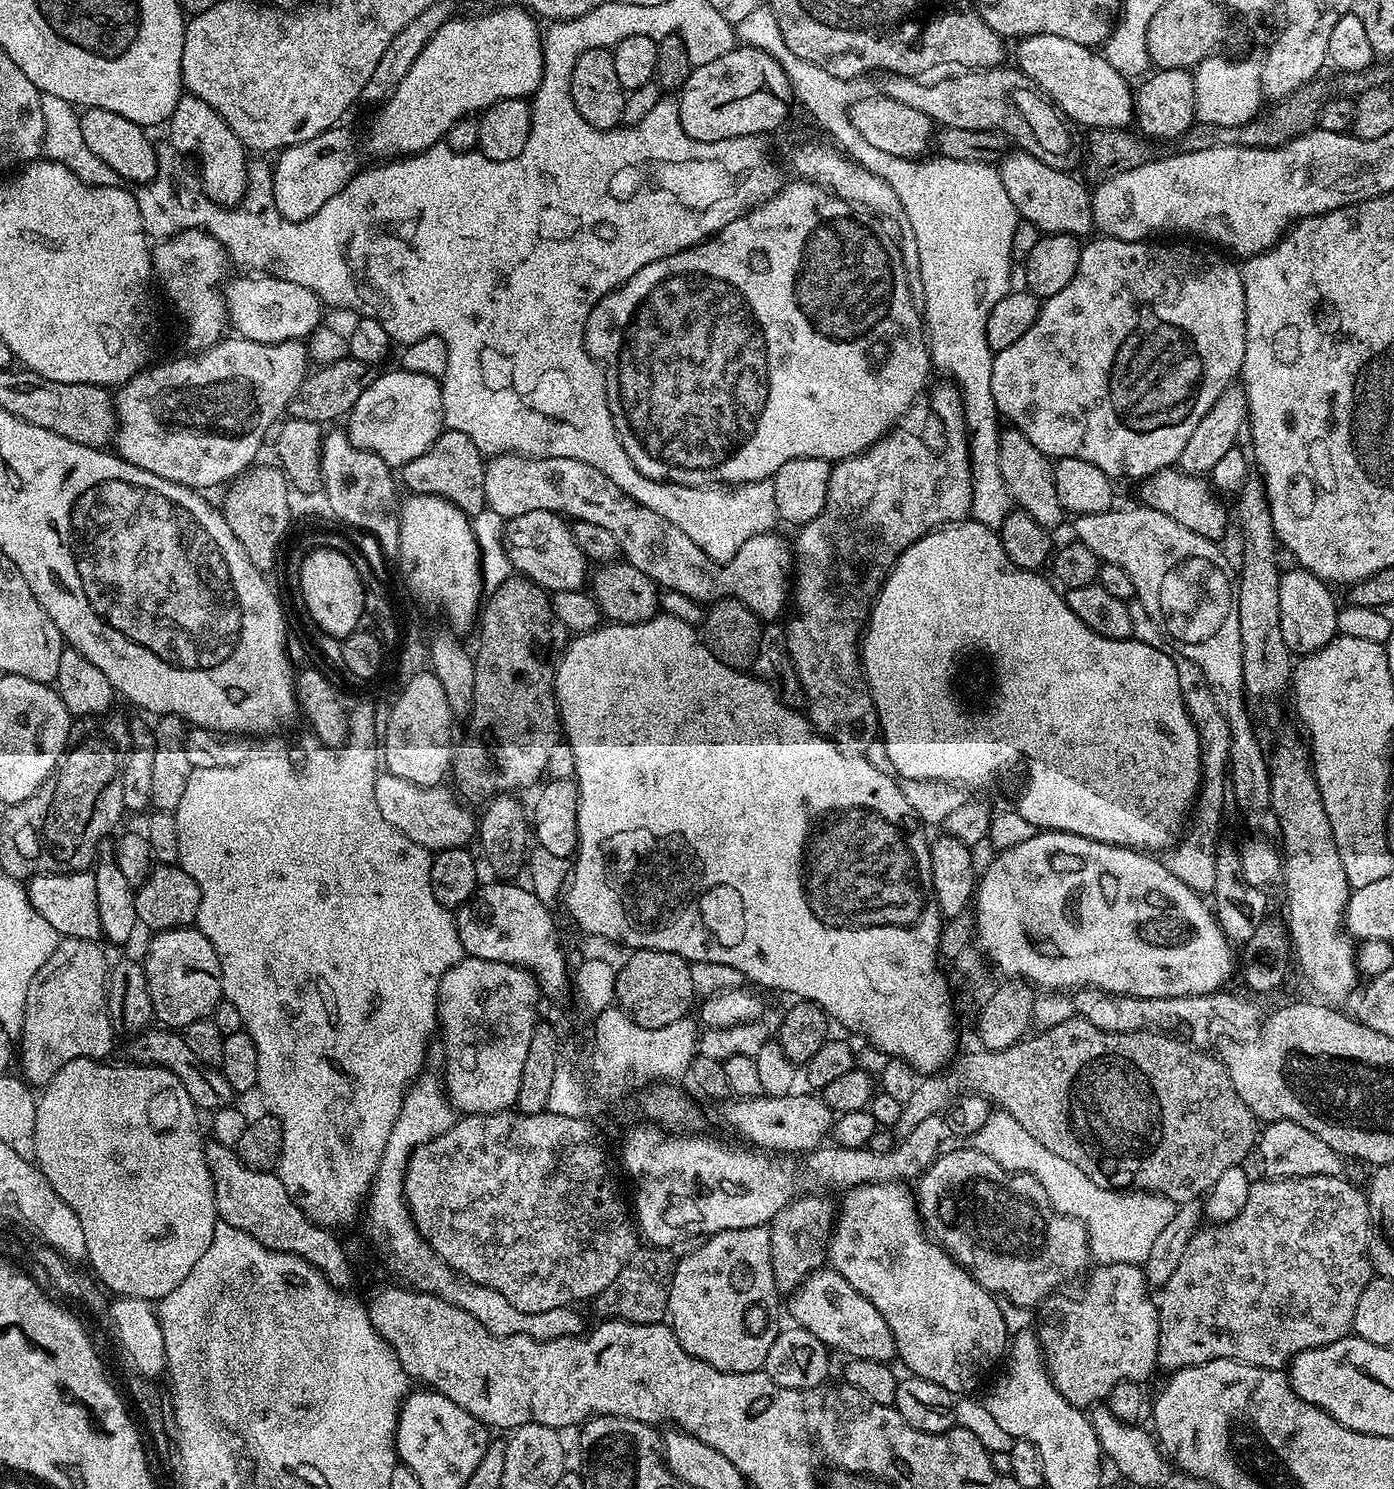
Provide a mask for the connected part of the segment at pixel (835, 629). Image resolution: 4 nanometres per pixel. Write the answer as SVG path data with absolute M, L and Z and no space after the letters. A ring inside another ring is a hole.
M944 382L936 389L933 387L927 393L928 408L913 406L909 408L904 419L892 429L888 435L874 442L864 452L859 452L848 460L842 460L832 464L830 474L830 486L826 494L826 506L818 518L814 518L809 524L803 525L794 539L794 583L790 588L790 612L792 617L786 623L786 639L790 658L794 662L794 670L798 670L798 678L804 687L804 702L806 715L815 731L832 740L839 748L853 754L863 754L870 746L870 742L878 739L880 731L880 719L874 706L874 698L870 694L868 680L864 677L864 665L862 663L862 625L872 615L872 606L880 595L880 587L886 583L888 574L896 564L900 555L908 549L911 544L918 542L924 536L938 528L949 524L959 524L960 521L969 519L972 510L972 463L970 462L970 450L968 449L968 427L964 421L964 403L960 397L960 389L955 383Z

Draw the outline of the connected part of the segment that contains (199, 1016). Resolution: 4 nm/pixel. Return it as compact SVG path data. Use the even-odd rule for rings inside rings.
M195 926L171 928L151 938L148 957L143 957L142 963L150 986L153 1017L169 1030L182 1030L190 1022L209 1019L224 995L218 954L214 954L210 938Z

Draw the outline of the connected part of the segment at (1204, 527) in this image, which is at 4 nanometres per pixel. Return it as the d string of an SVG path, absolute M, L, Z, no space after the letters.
M1179 467L1163 468L1161 472L1147 477L1139 485L1143 507L1153 508L1178 522L1178 526L1186 526L1186 530L1194 530L1194 534L1202 534L1202 538L1219 541L1220 535L1230 524L1230 512L1222 505L1216 504L1217 493L1204 476L1192 476L1181 472Z

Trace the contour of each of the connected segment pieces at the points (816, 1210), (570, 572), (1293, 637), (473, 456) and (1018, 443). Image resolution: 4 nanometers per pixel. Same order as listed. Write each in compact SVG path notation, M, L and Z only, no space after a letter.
M818 1196L796 1197L774 1216L768 1225L771 1269L777 1289L784 1294L795 1291L805 1277L826 1262L827 1240L834 1228L835 1209Z
M546 510L518 514L504 525L504 549L508 563L519 575L534 581L549 593L581 590L590 576L590 561L574 542L569 521Z
M1292 566L1292 569L1281 571L1278 586L1278 610L1282 638L1288 651L1293 654L1307 654L1322 650L1338 636L1336 616L1338 603L1332 597L1333 589L1305 568Z
M445 430L426 450L426 454L418 454L418 458L404 464L402 475L409 493L446 498L471 518L486 507L488 485L484 482L485 463L485 457L470 437L461 432Z
M1014 426L1005 427L999 438L999 466L1006 486L1010 490L1015 507L1030 514L1036 522L1049 530L1055 530L1066 519L1062 502L1058 502L1058 486L1054 486L1054 466L1051 459Z

